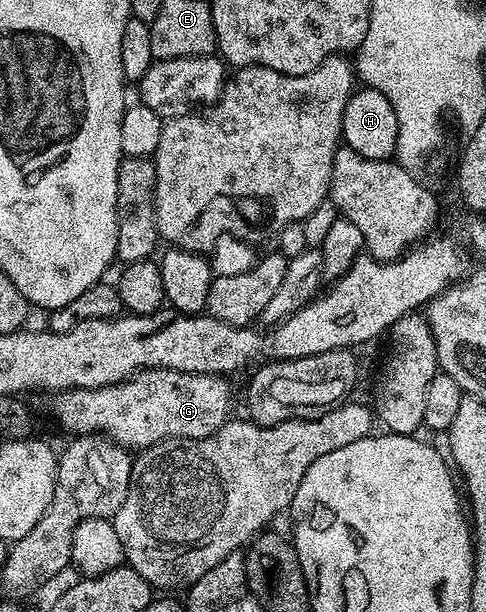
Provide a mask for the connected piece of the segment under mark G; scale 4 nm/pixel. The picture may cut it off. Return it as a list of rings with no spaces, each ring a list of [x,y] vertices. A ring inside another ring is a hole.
[[[145,369],[126,381],[101,389],[65,389],[52,401],[52,413],[68,435],[98,433],[129,451],[143,451],[171,437],[202,439],[212,437],[233,416],[232,389],[225,376],[214,373],[183,373],[173,369]]]

